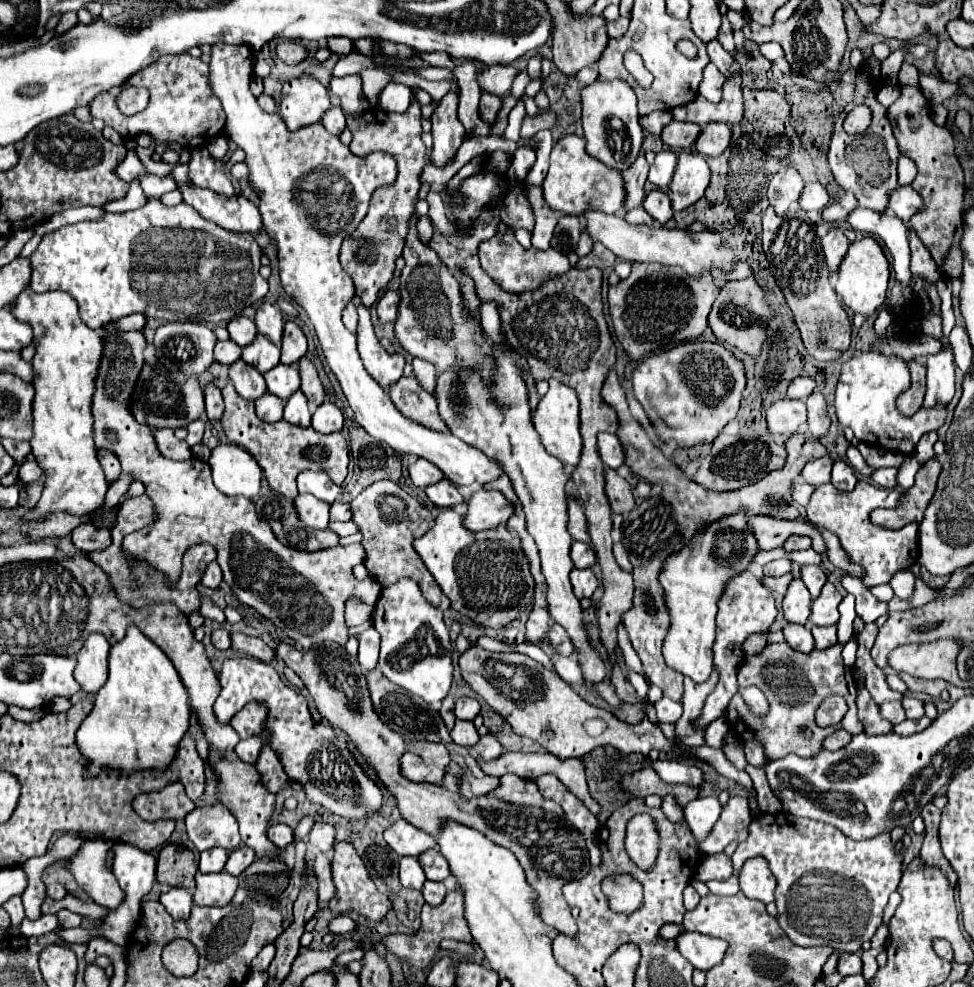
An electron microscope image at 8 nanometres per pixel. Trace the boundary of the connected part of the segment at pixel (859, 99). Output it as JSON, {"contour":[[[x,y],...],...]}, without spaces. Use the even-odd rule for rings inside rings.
{"contour":[[[858,69],[856,73],[856,89],[854,89],[854,99],[846,105],[846,109],[842,111],[836,127],[834,127],[834,135],[830,141],[830,151],[828,151],[828,163],[832,169],[832,175],[836,179],[836,183],[846,189],[852,191],[860,203],[860,207],[868,207],[874,211],[886,211],[888,207],[888,197],[890,193],[898,187],[896,181],[896,161],[898,161],[898,143],[894,139],[890,121],[886,119],[886,109],[876,101],[876,97],[864,97],[864,83],[872,83],[870,75],[864,69]],[[856,105],[868,105],[872,111],[872,123],[870,127],[862,133],[862,135],[846,135],[844,129],[840,129],[842,119],[846,117],[848,111],[852,111]]]}

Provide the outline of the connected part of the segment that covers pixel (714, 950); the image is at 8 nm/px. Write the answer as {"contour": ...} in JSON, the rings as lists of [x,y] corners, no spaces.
{"contour":[[[684,931],[678,939],[678,951],[694,965],[694,969],[710,971],[716,967],[726,953],[726,943],[722,939],[714,939],[708,935],[698,935]]]}

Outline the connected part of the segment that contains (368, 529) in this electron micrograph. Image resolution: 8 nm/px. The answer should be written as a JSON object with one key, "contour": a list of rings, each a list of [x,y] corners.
{"contour":[[[376,481],[370,487],[366,487],[356,499],[352,499],[352,511],[352,521],[360,527],[364,535],[362,545],[366,547],[366,567],[370,575],[376,577],[376,581],[382,587],[388,587],[402,577],[410,577],[420,585],[424,597],[434,607],[446,611],[450,607],[450,601],[446,599],[446,595],[442,595],[442,589],[434,583],[434,577],[428,573],[420,555],[412,547],[414,539],[422,537],[426,531],[432,529],[434,519],[430,517],[430,511],[394,481]]]}

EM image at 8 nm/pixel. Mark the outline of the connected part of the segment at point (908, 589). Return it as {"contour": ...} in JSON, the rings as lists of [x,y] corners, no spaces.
{"contour":[[[910,569],[898,571],[898,573],[890,579],[890,585],[892,585],[896,597],[900,597],[900,599],[908,599],[908,597],[914,593],[914,583],[916,583],[916,575],[914,575]]]}

